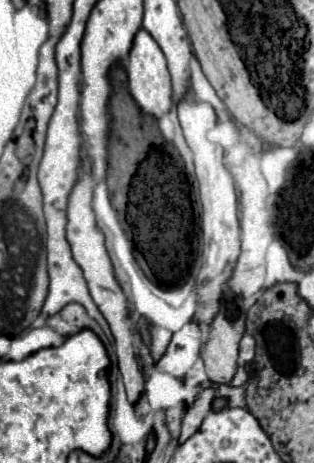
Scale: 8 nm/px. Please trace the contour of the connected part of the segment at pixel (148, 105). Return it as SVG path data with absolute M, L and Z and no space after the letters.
M140 29L134 35L132 49L126 59L126 73L128 73L128 89L144 113L160 117L170 109L172 85L170 85L170 73L166 67L166 59L164 59L162 49L158 47L158 43L152 39L152 35L146 29Z

